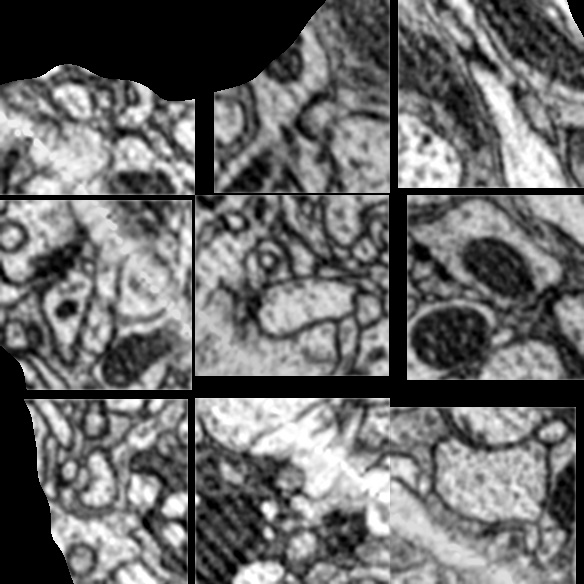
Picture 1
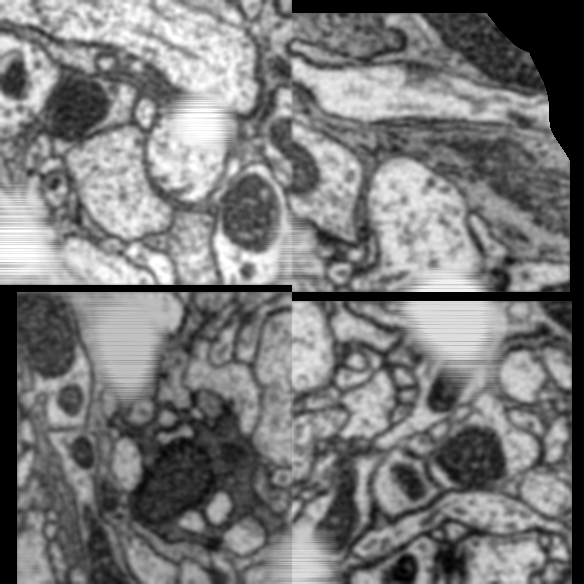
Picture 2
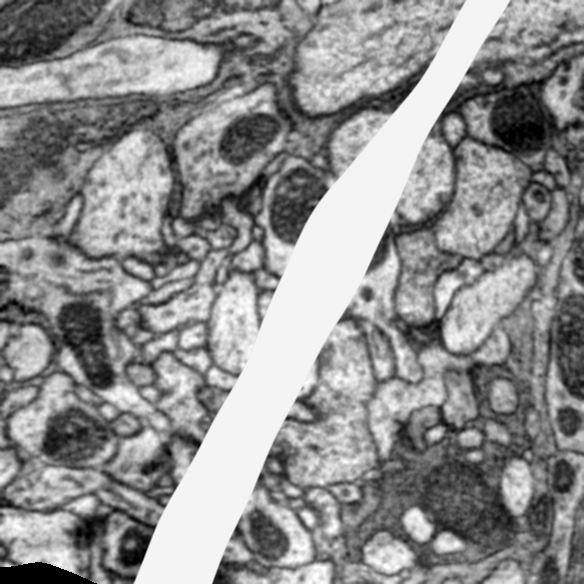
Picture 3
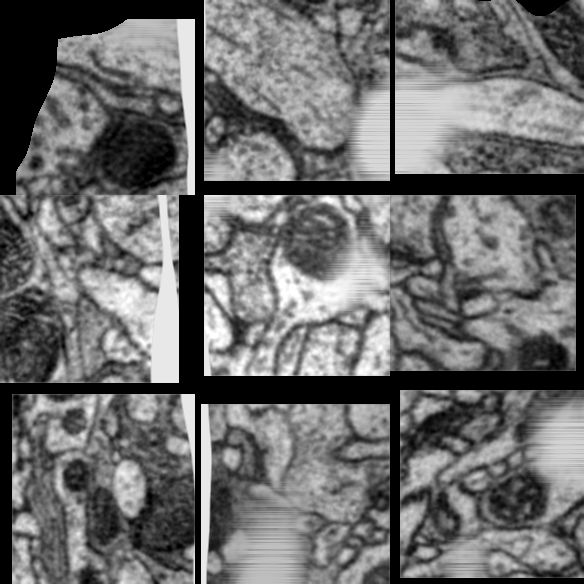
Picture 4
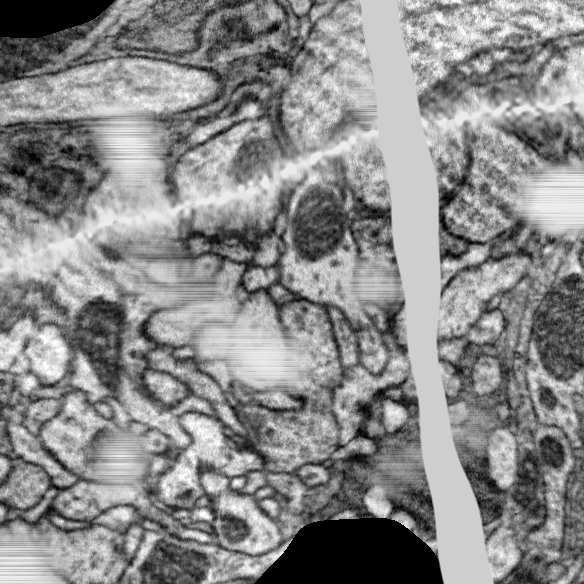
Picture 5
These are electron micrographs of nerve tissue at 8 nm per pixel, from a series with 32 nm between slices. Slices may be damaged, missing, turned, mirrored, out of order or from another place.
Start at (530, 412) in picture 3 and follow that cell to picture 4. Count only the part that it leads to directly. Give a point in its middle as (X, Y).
(111, 426)

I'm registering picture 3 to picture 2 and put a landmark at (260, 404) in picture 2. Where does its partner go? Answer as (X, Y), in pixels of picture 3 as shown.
(369, 420)

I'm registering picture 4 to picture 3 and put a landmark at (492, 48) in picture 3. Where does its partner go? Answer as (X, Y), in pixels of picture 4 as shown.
(170, 80)

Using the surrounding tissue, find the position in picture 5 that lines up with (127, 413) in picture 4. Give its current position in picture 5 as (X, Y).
(499, 385)

